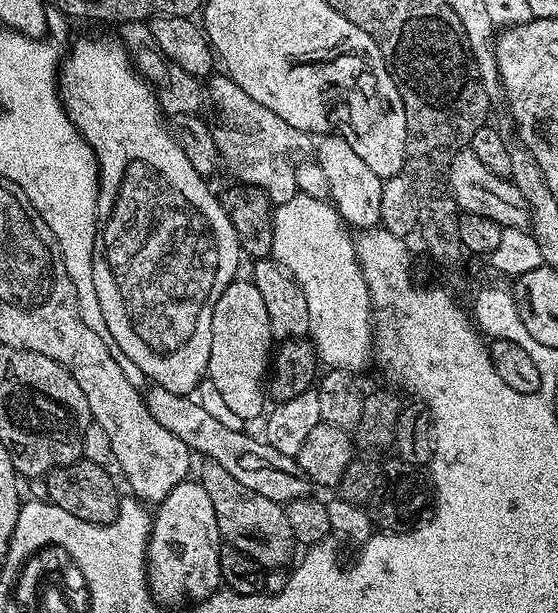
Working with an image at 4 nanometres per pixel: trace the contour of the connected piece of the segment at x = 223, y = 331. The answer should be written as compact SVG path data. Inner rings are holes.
M237 279L228 284L226 291L218 295L218 303L212 308L210 323L210 359L207 380L212 380L220 401L240 421L252 421L260 412L263 414L266 401L266 378L270 373L270 358L274 353L274 338L270 327L270 315L266 315L266 303L258 292L256 282L251 279Z

